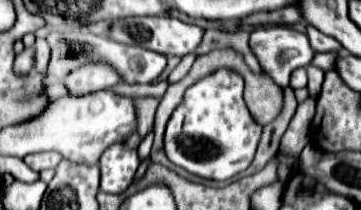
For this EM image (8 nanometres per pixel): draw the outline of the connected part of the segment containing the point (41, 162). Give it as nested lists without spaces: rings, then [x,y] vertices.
[[[48,151],[48,153],[28,155],[28,157],[24,157],[24,163],[34,171],[42,171],[42,169],[54,169],[60,163],[60,159],[62,159],[62,155],[56,155],[54,151]]]

